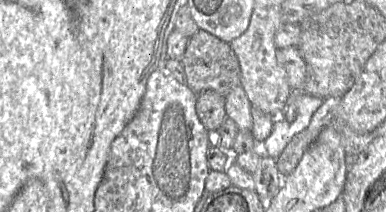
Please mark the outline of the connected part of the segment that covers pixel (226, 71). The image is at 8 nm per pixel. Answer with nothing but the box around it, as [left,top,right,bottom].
[181,29,241,97]

